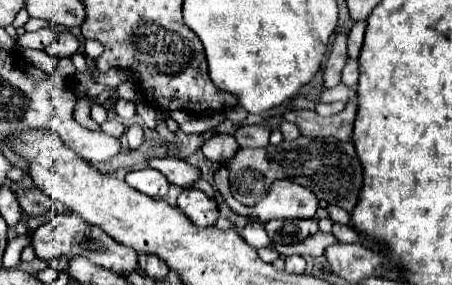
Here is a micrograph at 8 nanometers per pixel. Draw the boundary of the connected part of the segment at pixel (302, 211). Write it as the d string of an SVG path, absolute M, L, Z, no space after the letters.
M225 164L219 166L219 170L215 172L215 186L217 190L221 192L221 196L225 198L225 202L229 204L229 208L239 214L239 216L245 216L249 220L257 220L261 224L265 222L271 222L271 220L283 220L283 218L313 218L317 208L319 208L319 200L311 194L311 190L305 190L303 186L297 186L295 182L289 182L287 178L281 180L281 182L273 182L267 198L263 198L261 202L257 202L255 206L243 206L241 202L237 202L231 192L229 192L229 170L225 170Z

